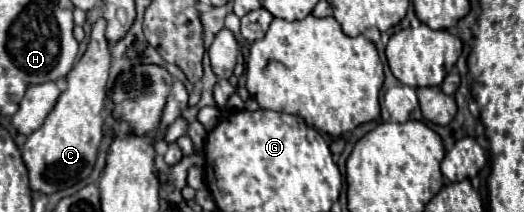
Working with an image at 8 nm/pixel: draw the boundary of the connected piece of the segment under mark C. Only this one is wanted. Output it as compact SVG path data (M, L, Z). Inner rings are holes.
M99 18L89 36L89 44L81 60L67 74L67 88L61 92L57 104L45 118L43 126L35 130L25 146L23 160L29 170L31 190L53 194L57 190L69 188L79 180L87 178L95 166L97 150L101 144L103 130L103 104L105 104L105 88L111 66L111 50L105 40L105 20Z

